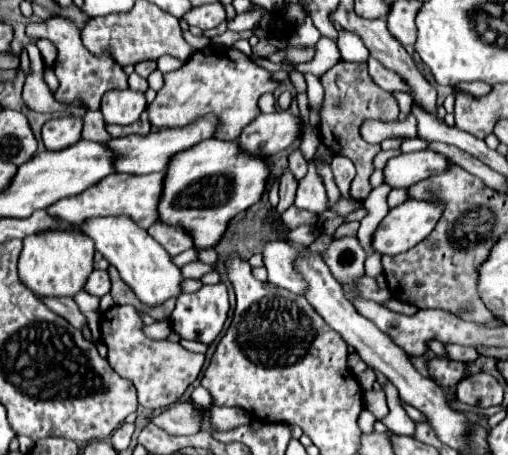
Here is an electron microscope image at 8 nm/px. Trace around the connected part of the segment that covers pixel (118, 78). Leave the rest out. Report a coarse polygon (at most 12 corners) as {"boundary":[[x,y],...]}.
{"boundary":[[63,16],[29,22],[25,34],[57,48],[53,70],[59,102],[129,88],[109,54],[91,54],[81,28]]}

